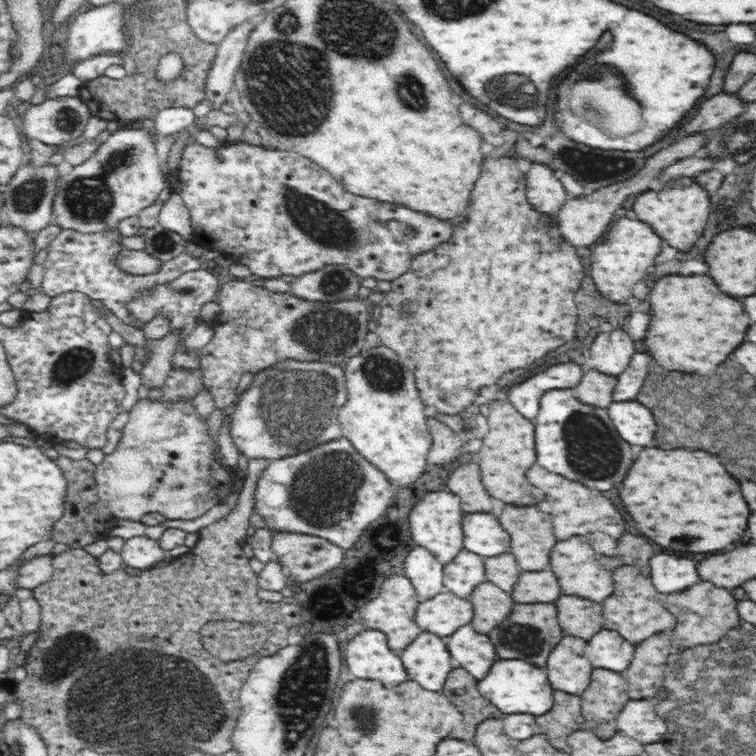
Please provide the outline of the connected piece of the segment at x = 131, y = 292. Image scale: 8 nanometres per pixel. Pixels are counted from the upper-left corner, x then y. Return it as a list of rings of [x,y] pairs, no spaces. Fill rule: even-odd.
[[[61,230],[56,238],[47,246],[46,260],[43,263],[43,281],[40,290],[54,298],[66,291],[84,293],[94,303],[104,305],[111,312],[132,327],[142,328],[125,308],[125,304],[134,297],[151,291],[155,286],[164,284],[178,278],[185,272],[200,269],[200,260],[189,254],[188,251],[181,252],[172,260],[164,264],[163,272],[152,273],[151,275],[132,275],[120,270],[115,263],[115,256],[124,249],[119,245],[118,240],[124,237],[122,234],[108,234],[108,236],[87,236],[78,233],[77,230]]]

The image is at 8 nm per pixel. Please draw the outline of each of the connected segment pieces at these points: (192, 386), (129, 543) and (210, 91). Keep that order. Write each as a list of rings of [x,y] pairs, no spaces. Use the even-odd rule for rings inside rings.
[[[172,370],[162,388],[162,401],[190,401],[202,389],[202,375],[198,371]]]
[[[141,535],[125,540],[120,553],[123,562],[132,568],[134,573],[139,573],[158,565],[168,552],[157,540]]]
[[[250,20],[232,28],[224,41],[217,44],[218,50],[205,82],[205,100],[210,102],[212,109],[220,110],[230,90],[234,89],[235,74],[240,68],[248,37],[258,20]]]

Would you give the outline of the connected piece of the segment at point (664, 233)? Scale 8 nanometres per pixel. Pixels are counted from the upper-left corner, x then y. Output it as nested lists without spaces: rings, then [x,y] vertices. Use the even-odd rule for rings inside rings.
[[[678,178],[666,184],[660,192],[644,192],[634,200],[634,212],[638,214],[638,220],[652,226],[652,230],[664,238],[672,248],[678,250],[690,250],[696,240],[702,236],[708,216],[710,216],[710,194],[693,179]]]

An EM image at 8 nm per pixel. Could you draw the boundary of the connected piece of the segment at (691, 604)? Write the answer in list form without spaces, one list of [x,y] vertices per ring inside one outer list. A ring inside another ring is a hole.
[[[700,582],[694,590],[684,590],[686,594],[659,593],[663,605],[676,617],[677,624],[670,633],[675,641],[675,651],[698,650],[698,646],[714,646],[714,642],[725,638],[730,630],[740,626],[740,618],[736,614],[736,598],[724,590],[716,588],[710,582]]]

